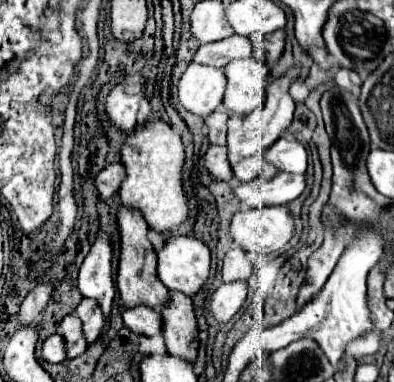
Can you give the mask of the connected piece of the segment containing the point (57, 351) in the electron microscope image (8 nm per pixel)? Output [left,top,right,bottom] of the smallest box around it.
[41,335,65,363]

